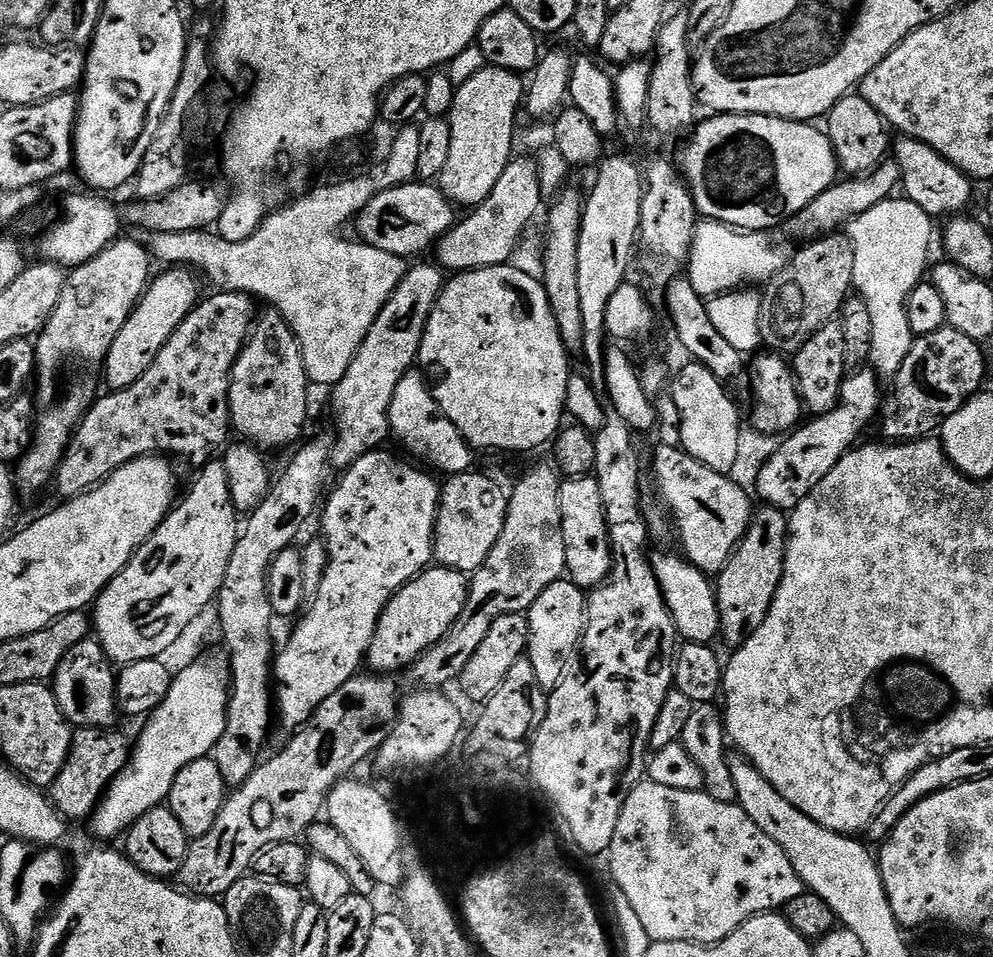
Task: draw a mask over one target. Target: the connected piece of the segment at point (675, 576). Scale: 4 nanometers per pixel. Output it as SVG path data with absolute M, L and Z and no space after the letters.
M680 554L677 556L653 555L651 562L679 639L689 644L711 645L712 639L715 641L720 635L720 615L716 589L709 573L698 570L698 566L694 566Z

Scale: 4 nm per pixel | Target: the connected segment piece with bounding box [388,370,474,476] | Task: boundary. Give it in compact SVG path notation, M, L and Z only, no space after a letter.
M421 371L408 372L398 382L388 411L388 428L393 441L396 440L412 455L424 459L425 465L431 464L428 466L437 473L444 472L443 475L449 476L467 472L473 467L474 452L471 445L468 445L454 424L442 414Z

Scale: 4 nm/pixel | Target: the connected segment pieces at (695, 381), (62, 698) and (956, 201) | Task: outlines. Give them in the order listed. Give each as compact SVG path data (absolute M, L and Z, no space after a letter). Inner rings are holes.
M695 362L688 365L671 381L672 400L676 403L676 412L680 415L680 440L684 451L698 462L710 466L710 470L728 474L737 457L738 436L742 429L740 412L734 401L728 397L725 381L720 380L706 366Z
M89 638L78 642L78 646L74 646L74 650L70 650L62 662L58 662L58 670L52 675L50 687L69 724L76 728L115 729L116 716L118 717L116 678L114 665L105 654L100 641Z
M906 135L899 137L900 141L895 141L894 157L901 170L901 180L899 187L903 195L914 206L922 206L926 214L933 218L951 218L963 213L964 208L972 200L973 181L954 162L942 158L938 150L931 148L926 142L918 142L914 138Z

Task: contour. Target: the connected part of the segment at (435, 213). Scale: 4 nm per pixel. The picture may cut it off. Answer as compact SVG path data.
M409 182L407 184L399 184L393 188L382 190L374 198L370 198L370 202L366 202L366 206L361 210L360 215L355 217L356 224L355 235L361 241L370 246L374 246L378 250L386 250L386 254L394 254L395 256L403 256L411 258L419 252L424 252L433 247L437 240L441 240L450 229L458 223L457 209L451 200L440 191L439 187L432 182Z

